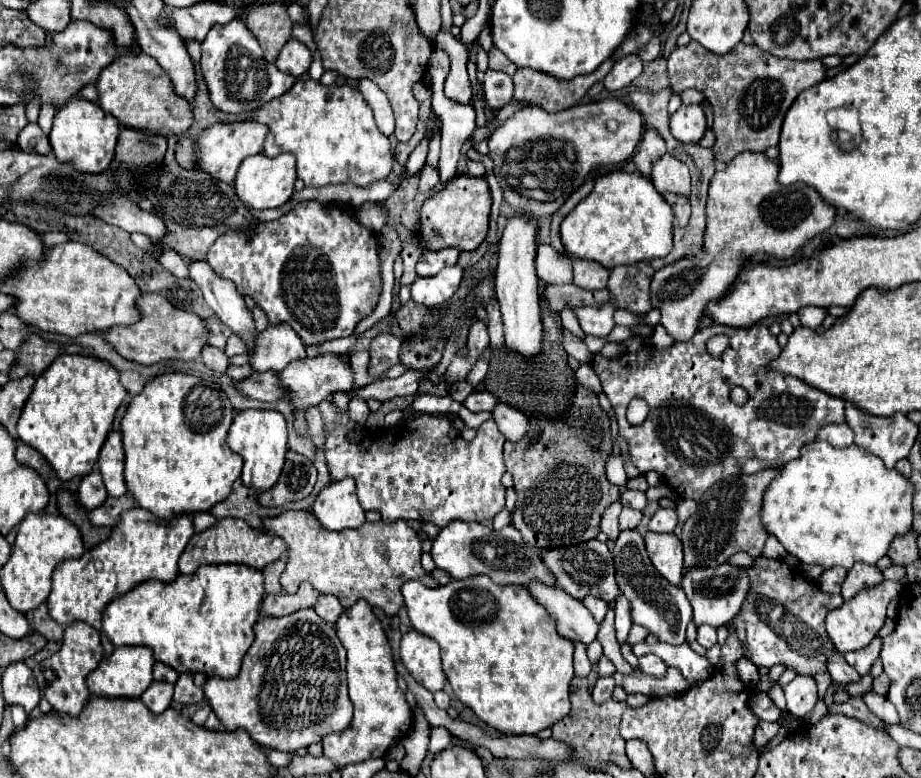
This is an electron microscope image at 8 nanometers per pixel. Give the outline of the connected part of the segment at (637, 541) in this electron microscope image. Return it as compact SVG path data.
M622 531L616 539L614 551L614 567L616 567L616 581L620 585L622 595L632 603L632 619L650 629L652 635L658 635L660 641L682 645L686 641L686 625L692 619L692 607L682 591L682 587L668 583L650 563L644 537L638 531Z

